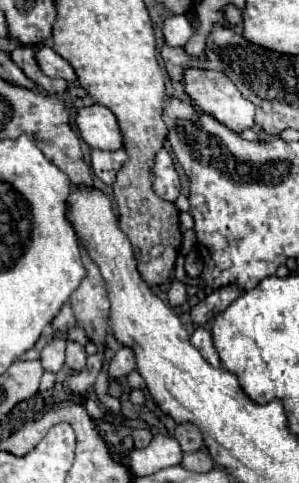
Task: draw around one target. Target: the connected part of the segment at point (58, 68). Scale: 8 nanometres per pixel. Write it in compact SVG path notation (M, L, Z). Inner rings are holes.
M43 46L35 52L35 60L39 64L39 68L51 76L51 78L63 78L67 82L73 82L75 80L75 72L71 68L71 64L67 60L63 60L53 48L49 46Z

